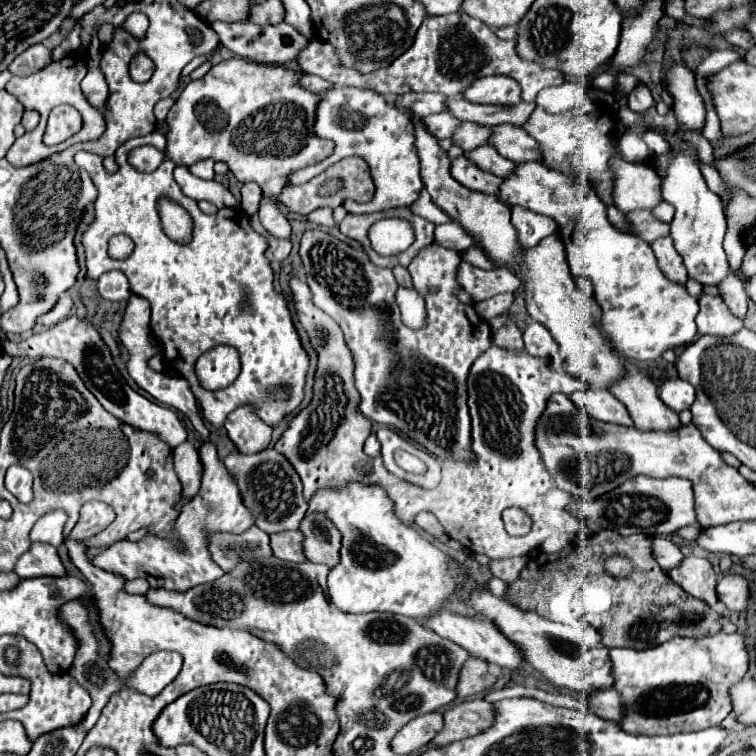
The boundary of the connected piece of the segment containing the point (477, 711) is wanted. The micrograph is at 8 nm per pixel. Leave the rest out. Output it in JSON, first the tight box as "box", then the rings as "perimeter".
{"box":[432,698,496,746],"perimeter":[[[474,698],[456,704],[454,708],[444,712],[444,728],[436,734],[432,743],[436,746],[445,746],[462,738],[476,736],[488,730],[494,718],[496,708],[484,698]]]}

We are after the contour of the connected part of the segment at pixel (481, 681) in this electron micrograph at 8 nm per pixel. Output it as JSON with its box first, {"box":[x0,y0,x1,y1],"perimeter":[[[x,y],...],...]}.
{"box":[458,658,496,698],"perimeter":[[[470,658],[462,668],[462,678],[458,682],[458,698],[470,698],[486,692],[496,684],[496,676],[488,672],[488,662],[480,658]]]}

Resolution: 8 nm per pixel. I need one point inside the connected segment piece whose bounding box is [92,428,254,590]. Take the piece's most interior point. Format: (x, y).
(180, 564)

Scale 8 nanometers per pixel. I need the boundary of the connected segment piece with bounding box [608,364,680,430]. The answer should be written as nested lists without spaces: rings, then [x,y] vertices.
[[[626,364],[626,374],[608,390],[628,408],[640,430],[676,430],[680,426],[678,414],[660,400],[656,382],[638,366]]]

